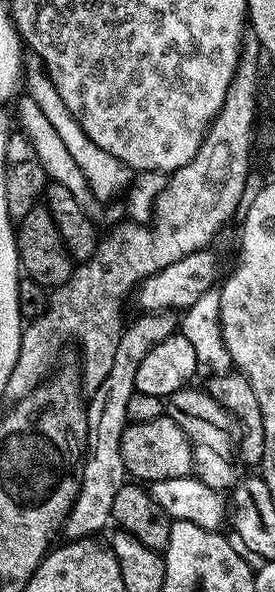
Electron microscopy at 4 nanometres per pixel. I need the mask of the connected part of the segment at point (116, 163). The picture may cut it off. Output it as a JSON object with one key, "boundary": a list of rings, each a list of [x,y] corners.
{"boundary":[[[29,52],[25,56],[23,82],[26,84],[27,96],[33,97],[38,103],[38,107],[42,107],[42,111],[46,111],[46,119],[50,119],[50,123],[54,123],[54,127],[62,135],[62,143],[66,143],[66,148],[70,150],[74,163],[78,163],[78,167],[82,167],[82,175],[86,175],[96,198],[102,203],[108,203],[111,197],[116,197],[119,193],[121,196],[134,176],[133,170],[129,169],[126,163],[122,163],[122,159],[114,159],[114,155],[110,155],[110,151],[102,151],[102,147],[98,147],[98,143],[94,143],[94,139],[90,139],[90,135],[86,135],[86,131],[82,131],[78,119],[74,119],[74,115],[70,115],[66,103],[62,101],[56,90],[56,84],[52,82],[42,59],[36,53]]]}

